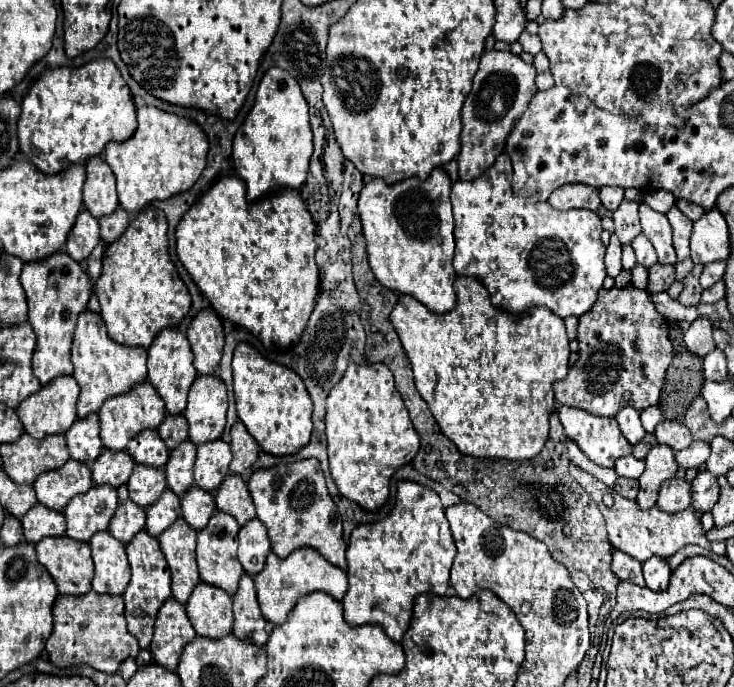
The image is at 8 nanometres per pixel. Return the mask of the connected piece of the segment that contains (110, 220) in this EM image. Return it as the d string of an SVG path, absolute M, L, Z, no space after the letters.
M118 207L114 211L114 215L102 217L100 219L100 239L102 239L102 243L106 243L106 245L114 243L126 231L126 227L128 227L128 213L122 207Z

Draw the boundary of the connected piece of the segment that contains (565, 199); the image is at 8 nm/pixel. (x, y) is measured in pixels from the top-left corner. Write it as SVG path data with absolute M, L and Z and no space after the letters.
M574 183L574 185L566 185L566 187L560 187L558 191L554 191L550 195L548 203L562 211L566 211L566 209L596 211L600 207L600 197L598 197L598 189L594 189L590 185Z

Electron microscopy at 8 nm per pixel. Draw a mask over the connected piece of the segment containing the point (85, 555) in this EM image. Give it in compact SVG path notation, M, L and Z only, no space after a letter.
M46 537L36 543L36 557L52 575L60 595L82 595L92 589L94 563L90 547L64 537Z

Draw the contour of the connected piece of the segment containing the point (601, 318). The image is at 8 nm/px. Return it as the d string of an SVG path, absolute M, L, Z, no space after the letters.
M632 283L598 291L598 303L594 303L594 307L580 317L578 343L578 361L570 367L566 379L554 383L558 403L604 417L614 417L622 407L644 411L644 407L652 407L658 403L660 389L664 385L664 373L672 361L672 341L668 337L666 319L656 311L646 291L636 289Z

